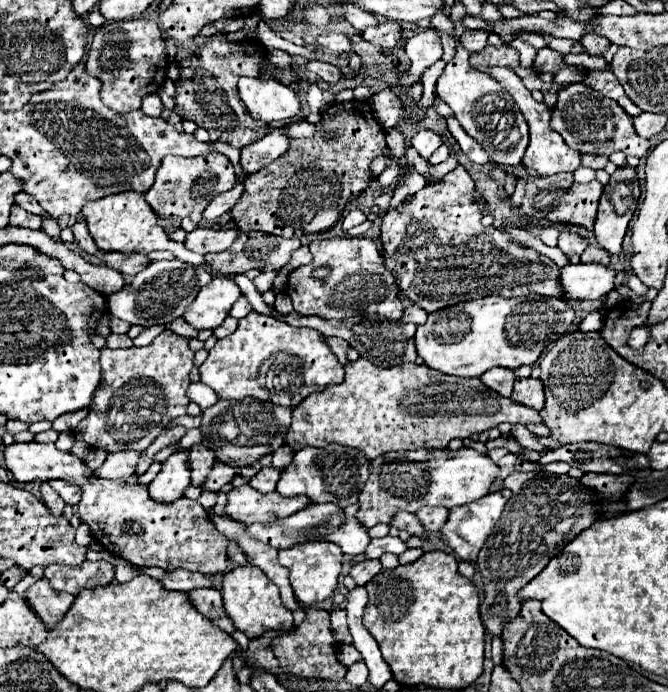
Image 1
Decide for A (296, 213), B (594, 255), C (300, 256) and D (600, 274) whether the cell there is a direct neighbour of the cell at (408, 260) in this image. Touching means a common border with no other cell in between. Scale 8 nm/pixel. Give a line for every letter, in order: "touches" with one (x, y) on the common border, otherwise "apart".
A: apart
B: apart
C: apart
D: touches (560, 283)

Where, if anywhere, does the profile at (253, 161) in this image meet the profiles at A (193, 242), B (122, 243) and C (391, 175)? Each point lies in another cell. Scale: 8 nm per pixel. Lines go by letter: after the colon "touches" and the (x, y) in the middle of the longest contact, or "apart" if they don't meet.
A: apart
B: apart
C: apart

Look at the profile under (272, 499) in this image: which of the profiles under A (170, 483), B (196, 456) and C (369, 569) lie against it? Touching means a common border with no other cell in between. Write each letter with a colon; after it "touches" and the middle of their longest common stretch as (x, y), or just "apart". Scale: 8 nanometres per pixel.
A: apart
B: apart
C: apart

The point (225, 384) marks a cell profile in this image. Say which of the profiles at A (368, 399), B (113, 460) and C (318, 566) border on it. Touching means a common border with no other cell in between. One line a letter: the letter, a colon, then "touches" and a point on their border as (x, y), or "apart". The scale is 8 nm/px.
A: touches (322, 389)
B: apart
C: apart

